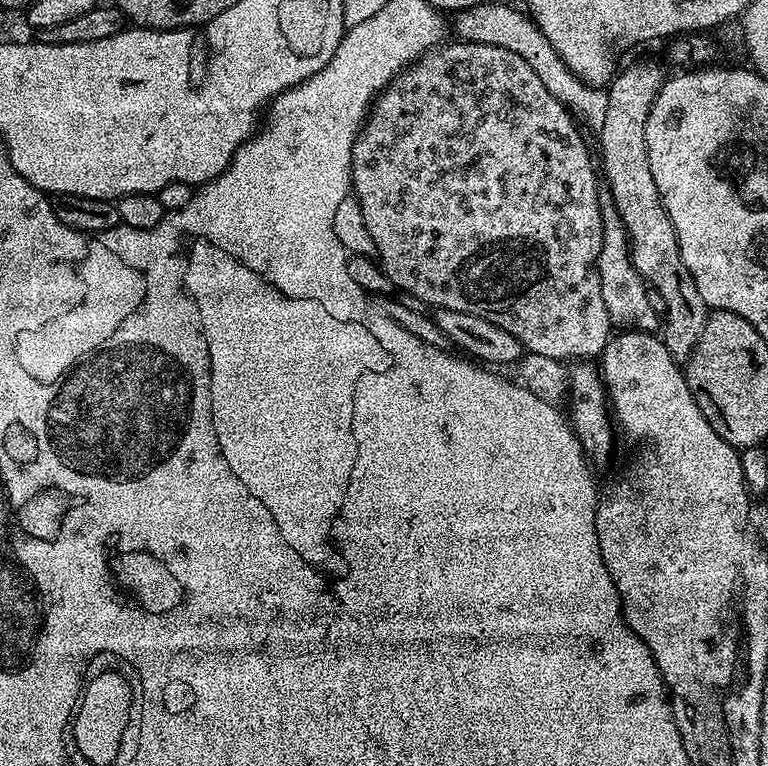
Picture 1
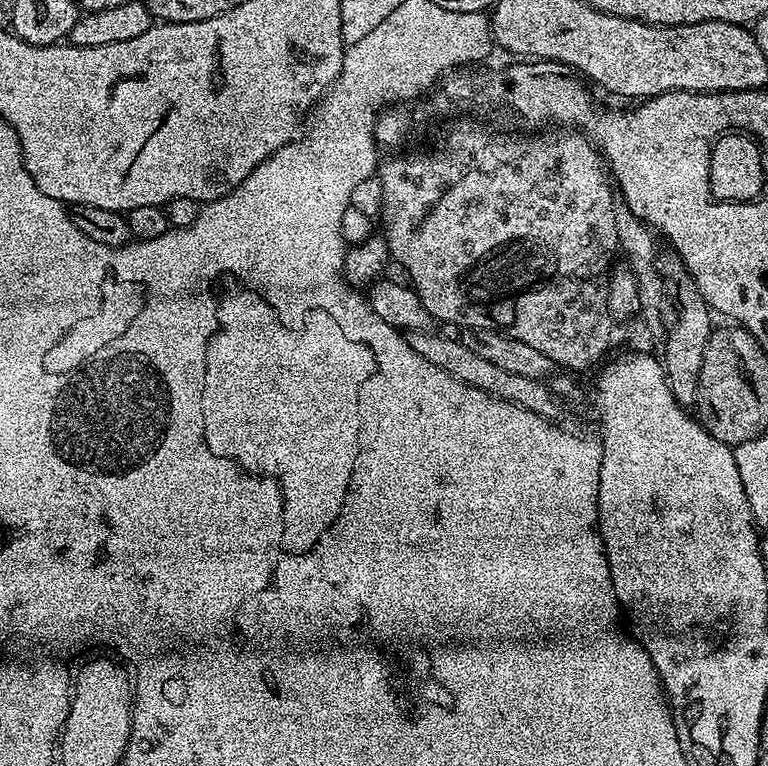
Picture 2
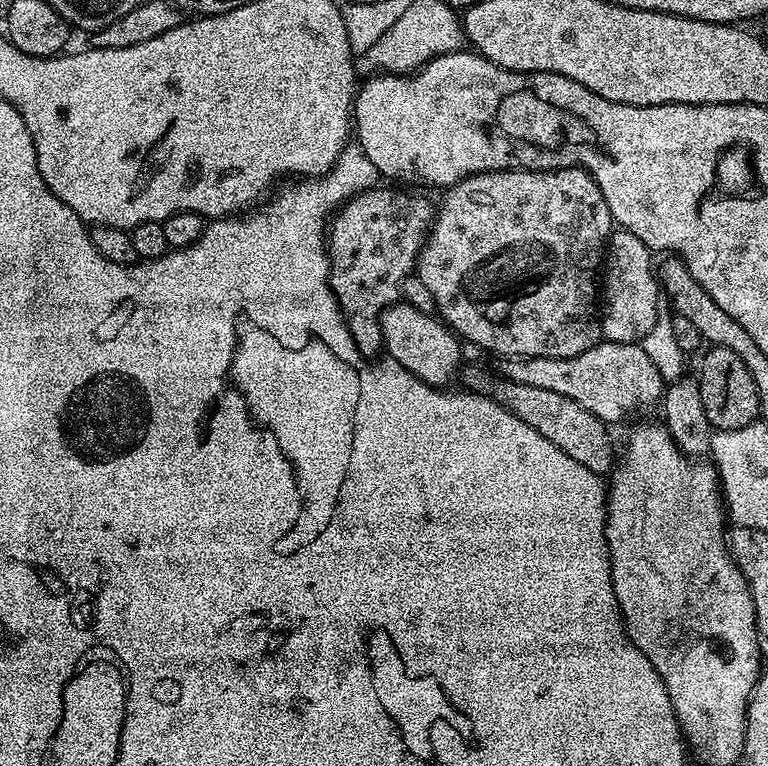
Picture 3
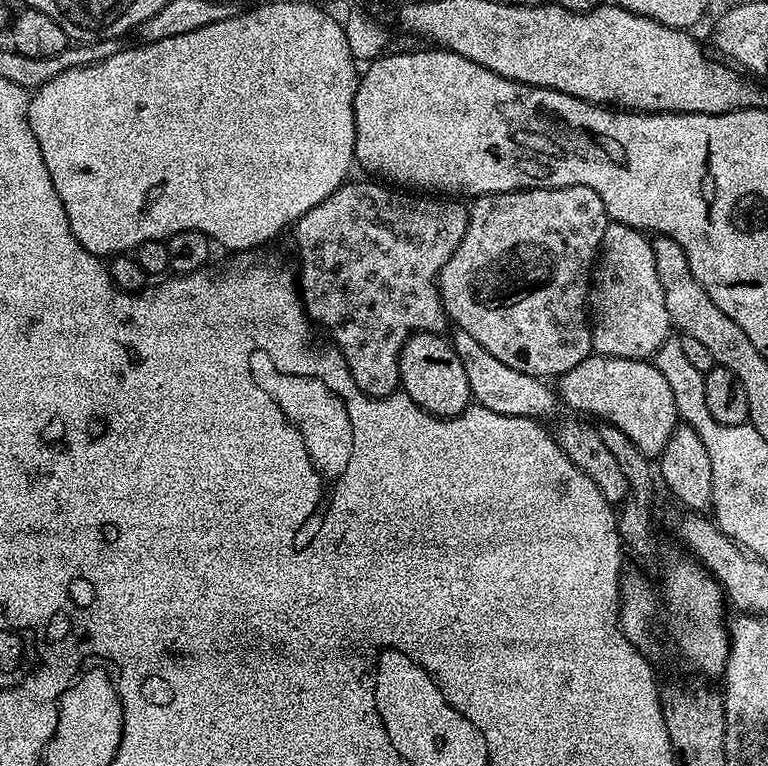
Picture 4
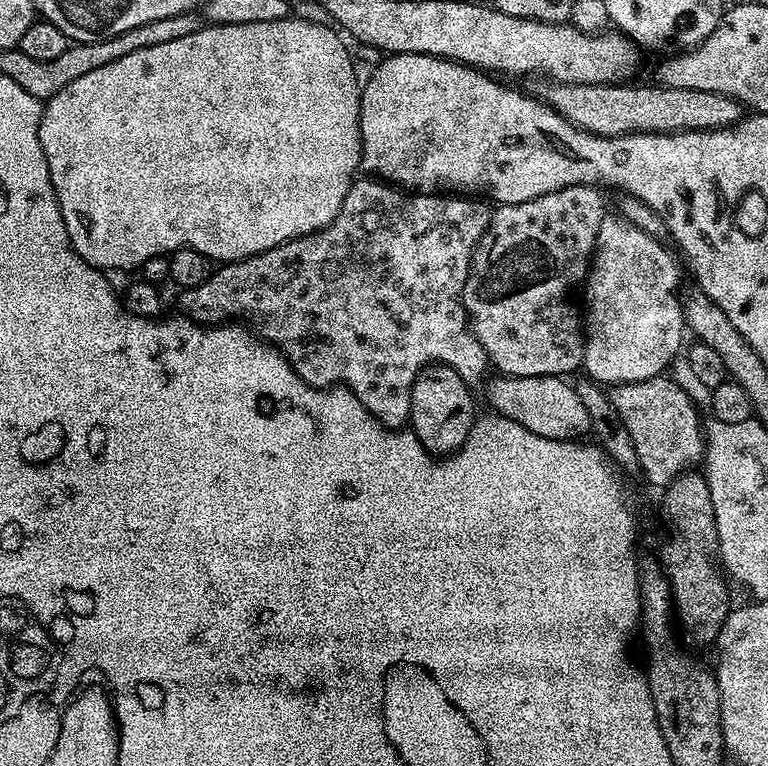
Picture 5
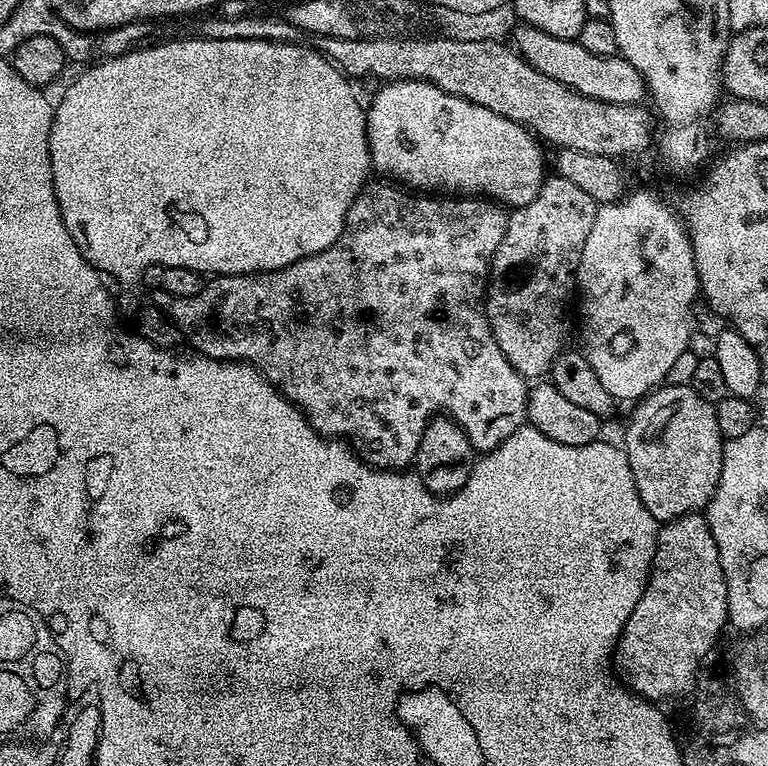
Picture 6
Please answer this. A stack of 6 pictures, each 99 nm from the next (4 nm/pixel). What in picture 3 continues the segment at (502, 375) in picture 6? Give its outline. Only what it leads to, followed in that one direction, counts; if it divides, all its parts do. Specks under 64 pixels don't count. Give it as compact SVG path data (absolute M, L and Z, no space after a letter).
M377 186L370 188L366 192L359 192L351 200L344 201L339 208L336 209L334 215L331 217L330 223L326 229L326 247L328 250L328 284L332 288L332 293L336 296L336 301L340 307L341 314L344 315L344 320L348 324L350 334L354 338L356 348L365 357L372 358L376 351L381 351L383 345L383 332L380 329L380 316L393 304L401 299L401 292L403 290L403 282L408 276L413 275L416 259L420 256L420 249L424 246L424 241L428 239L429 231L434 223L434 204L431 204L424 196L411 196L411 191L401 190L396 186Z

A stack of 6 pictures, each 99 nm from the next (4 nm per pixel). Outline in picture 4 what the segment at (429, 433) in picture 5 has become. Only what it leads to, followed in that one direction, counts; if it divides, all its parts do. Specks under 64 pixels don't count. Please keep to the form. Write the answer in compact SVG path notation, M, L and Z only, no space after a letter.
M418 332L403 346L399 356L401 389L419 408L433 416L457 416L472 400L472 392L464 366L451 343L439 333Z

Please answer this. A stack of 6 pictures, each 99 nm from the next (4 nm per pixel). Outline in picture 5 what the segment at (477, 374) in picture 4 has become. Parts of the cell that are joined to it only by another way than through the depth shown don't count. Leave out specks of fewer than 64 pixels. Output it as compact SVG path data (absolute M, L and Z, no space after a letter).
M534 375L533 378L495 377L488 388L491 408L497 415L518 422L531 433L547 440L578 440L591 431L589 414L575 387L558 376Z

